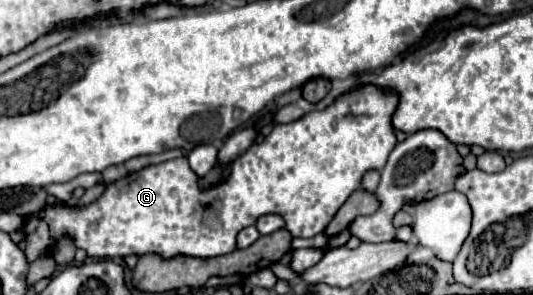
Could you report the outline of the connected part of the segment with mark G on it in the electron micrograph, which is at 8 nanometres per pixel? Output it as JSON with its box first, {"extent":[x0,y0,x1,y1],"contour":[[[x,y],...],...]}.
{"extent":[19,83,399,261],"contour":[[[371,83],[359,85],[359,87],[355,87],[355,89],[351,89],[351,91],[343,93],[343,95],[339,95],[339,97],[337,97],[333,103],[329,103],[327,107],[313,109],[313,111],[305,113],[301,119],[297,119],[297,121],[293,121],[293,123],[275,125],[273,131],[271,131],[261,143],[253,143],[251,149],[247,149],[247,153],[243,153],[239,159],[235,159],[235,163],[233,163],[233,167],[231,167],[229,179],[227,179],[225,183],[217,185],[217,187],[211,187],[211,189],[207,189],[207,191],[201,191],[201,189],[197,187],[197,179],[199,179],[199,177],[191,171],[191,167],[189,167],[189,163],[187,163],[187,157],[179,157],[179,159],[171,159],[171,161],[165,161],[165,163],[159,163],[159,165],[151,165],[151,167],[147,167],[147,169],[141,169],[139,173],[129,173],[127,177],[123,177],[123,179],[111,183],[111,185],[107,187],[107,193],[103,193],[103,197],[99,197],[95,203],[91,203],[91,205],[87,205],[87,207],[47,205],[47,207],[41,209],[39,213],[27,217],[27,221],[25,221],[25,225],[23,225],[23,235],[25,235],[25,239],[23,239],[23,243],[19,243],[19,247],[25,251],[27,259],[33,261],[33,259],[37,259],[39,255],[47,253],[49,249],[53,251],[53,241],[57,241],[61,235],[71,235],[77,247],[83,247],[83,249],[87,251],[87,255],[99,257],[99,259],[103,259],[103,257],[127,257],[127,255],[133,255],[133,253],[137,253],[137,255],[159,253],[159,255],[163,255],[163,257],[175,257],[175,255],[179,255],[179,253],[191,255],[191,257],[217,257],[217,255],[235,251],[235,247],[237,247],[237,245],[235,245],[235,235],[237,235],[243,227],[255,225],[257,217],[267,215],[267,213],[281,213],[281,217],[283,217],[283,221],[285,221],[285,229],[287,229],[293,237],[313,237],[313,235],[319,235],[319,233],[325,231],[325,227],[329,225],[331,217],[339,211],[339,207],[347,201],[347,197],[349,197],[355,189],[359,189],[363,175],[365,175],[369,169],[383,169],[383,167],[385,167],[391,149],[397,145],[395,127],[393,127],[393,123],[391,123],[391,117],[393,117],[397,105],[399,105],[399,95],[397,95],[395,91],[383,89],[383,87],[377,87],[377,85],[371,85]]]}

